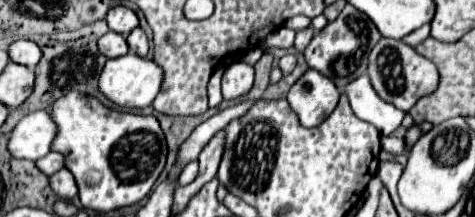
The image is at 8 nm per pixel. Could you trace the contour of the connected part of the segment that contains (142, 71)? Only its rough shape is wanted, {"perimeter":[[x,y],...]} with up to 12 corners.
{"perimeter":[[132,52],[106,60],[98,90],[122,108],[154,102],[162,72]]}

